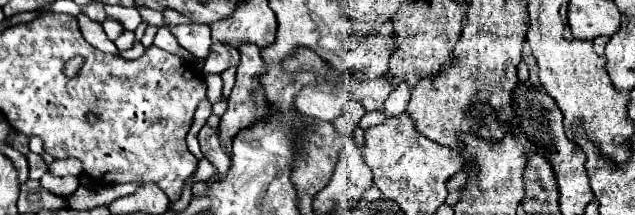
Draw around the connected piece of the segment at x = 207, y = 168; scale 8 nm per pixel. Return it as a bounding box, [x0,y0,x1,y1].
[183,157,218,199]

